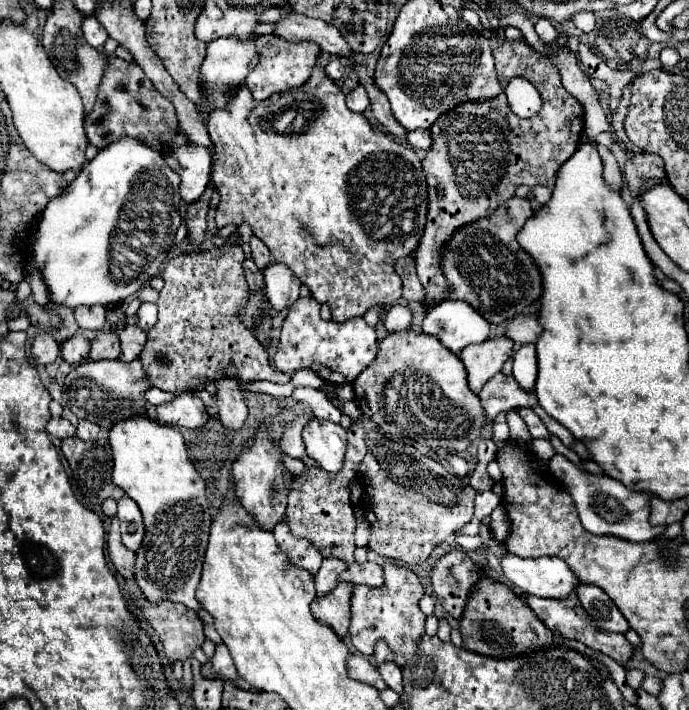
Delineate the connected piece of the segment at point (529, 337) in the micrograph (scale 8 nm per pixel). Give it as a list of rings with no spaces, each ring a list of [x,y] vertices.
[[[536,313],[530,315],[518,315],[510,321],[506,335],[516,343],[516,345],[526,345],[526,343],[536,343],[540,333],[542,333],[542,325],[538,321]]]

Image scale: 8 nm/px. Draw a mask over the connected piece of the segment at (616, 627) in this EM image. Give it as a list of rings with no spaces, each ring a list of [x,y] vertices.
[[[580,583],[576,587],[576,593],[578,593],[582,607],[598,623],[600,629],[612,631],[612,633],[626,633],[630,629],[624,615],[618,611],[618,607],[612,603],[612,599],[600,587]]]

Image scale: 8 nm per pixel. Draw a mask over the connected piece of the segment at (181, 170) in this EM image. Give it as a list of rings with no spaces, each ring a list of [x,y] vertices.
[[[186,143],[176,147],[168,157],[166,163],[182,177],[180,195],[186,203],[194,203],[206,189],[210,181],[210,167],[212,157],[210,153],[194,143]]]

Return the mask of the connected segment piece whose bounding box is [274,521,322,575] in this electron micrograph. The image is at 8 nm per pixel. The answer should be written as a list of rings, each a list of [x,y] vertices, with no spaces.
[[[286,521],[276,525],[274,537],[276,537],[276,543],[282,549],[282,553],[286,553],[286,557],[292,561],[292,565],[316,575],[316,571],[322,565],[322,555],[312,547],[312,543],[308,543],[306,539],[296,539],[288,531]]]

